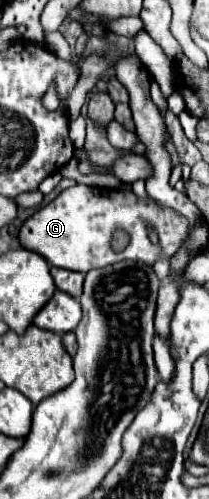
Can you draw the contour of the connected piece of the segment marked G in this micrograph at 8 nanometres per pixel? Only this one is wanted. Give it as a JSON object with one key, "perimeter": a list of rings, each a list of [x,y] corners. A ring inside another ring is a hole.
{"perimeter":[[[76,184],[60,192],[48,206],[32,214],[20,228],[20,244],[28,250],[38,252],[48,260],[50,266],[90,272],[92,268],[104,268],[122,260],[144,262],[154,266],[160,258],[172,258],[180,244],[190,232],[190,222],[170,208],[158,206],[156,200],[138,198],[132,190],[108,190]],[[148,226],[154,226],[160,242],[152,244],[148,238]],[[122,228],[130,234],[130,246],[122,252],[110,248],[112,232]]]}

